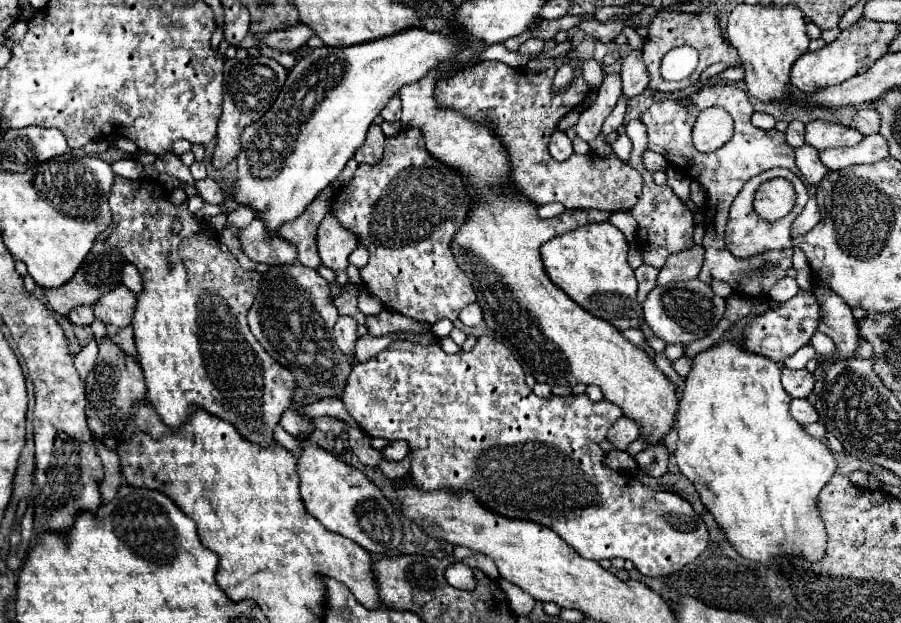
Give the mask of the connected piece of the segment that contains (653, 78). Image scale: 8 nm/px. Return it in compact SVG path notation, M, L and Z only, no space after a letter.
M706 4L704 6L706 12L702 14L686 14L686 12L672 12L672 10L660 10L656 14L656 18L652 20L650 28L648 28L648 38L646 38L646 44L642 48L642 54L644 54L644 62L648 66L648 72L650 72L650 88L652 90L658 90L658 92L676 92L680 90L680 82L666 82L662 76L660 76L660 64L662 64L662 58L666 52L670 52L672 48L676 46L692 46L700 52L700 64L696 68L696 72L692 74L692 78L688 78L690 84L696 82L696 78L700 78L700 74L710 66L710 64L716 64L716 62L726 62L728 66L736 66L740 64L740 58L736 54L736 50L732 50L732 46L728 46L726 40L722 40L722 30L718 26L718 20L716 20L716 14L712 12L716 6L714 4Z

